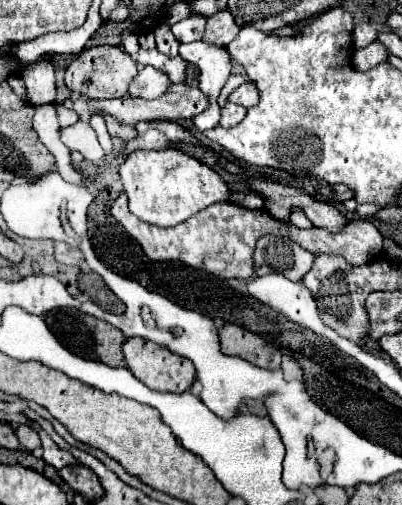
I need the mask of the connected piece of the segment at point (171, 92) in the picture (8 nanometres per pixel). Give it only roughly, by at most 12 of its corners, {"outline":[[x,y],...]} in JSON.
{"outline":[[172,84],[160,98],[86,100],[92,114],[120,124],[182,120],[208,100],[188,84]]}

